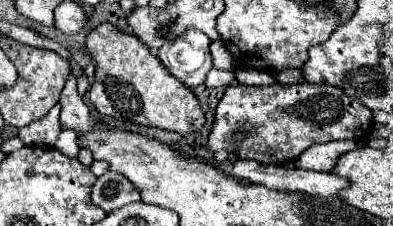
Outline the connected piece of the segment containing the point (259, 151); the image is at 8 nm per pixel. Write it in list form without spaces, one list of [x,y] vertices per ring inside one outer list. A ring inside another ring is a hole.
[[[271,84],[271,86],[229,86],[215,110],[215,122],[211,134],[207,138],[207,150],[219,152],[227,150],[241,160],[255,160],[259,164],[285,164],[289,160],[297,160],[303,150],[317,142],[331,142],[331,140],[345,140],[351,138],[351,130],[369,132],[373,126],[373,114],[359,106],[359,102],[347,98],[343,90],[327,84]]]

